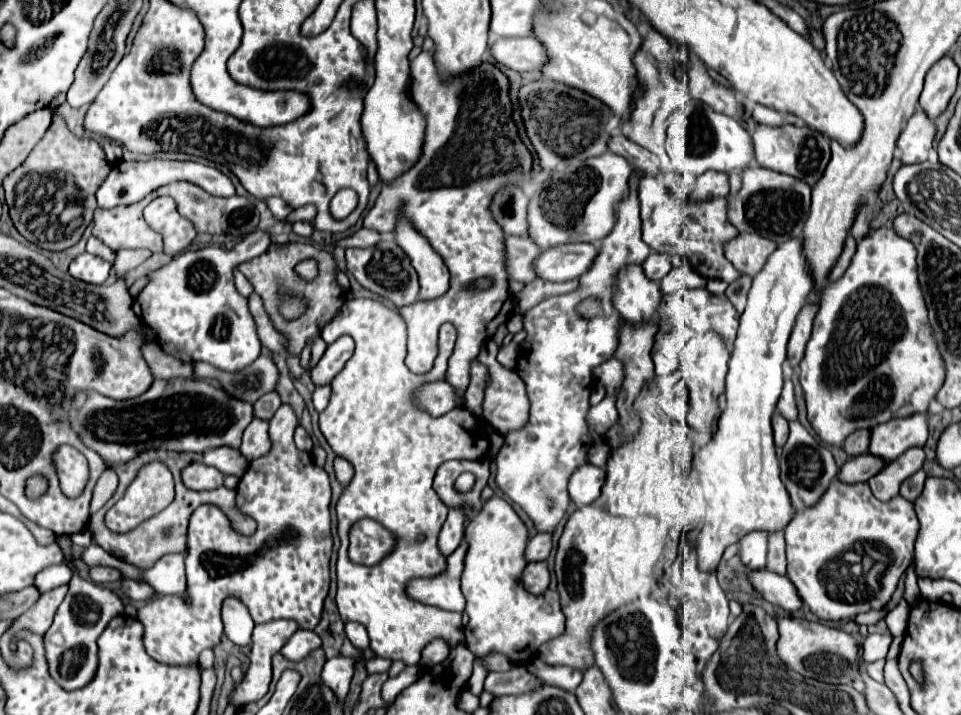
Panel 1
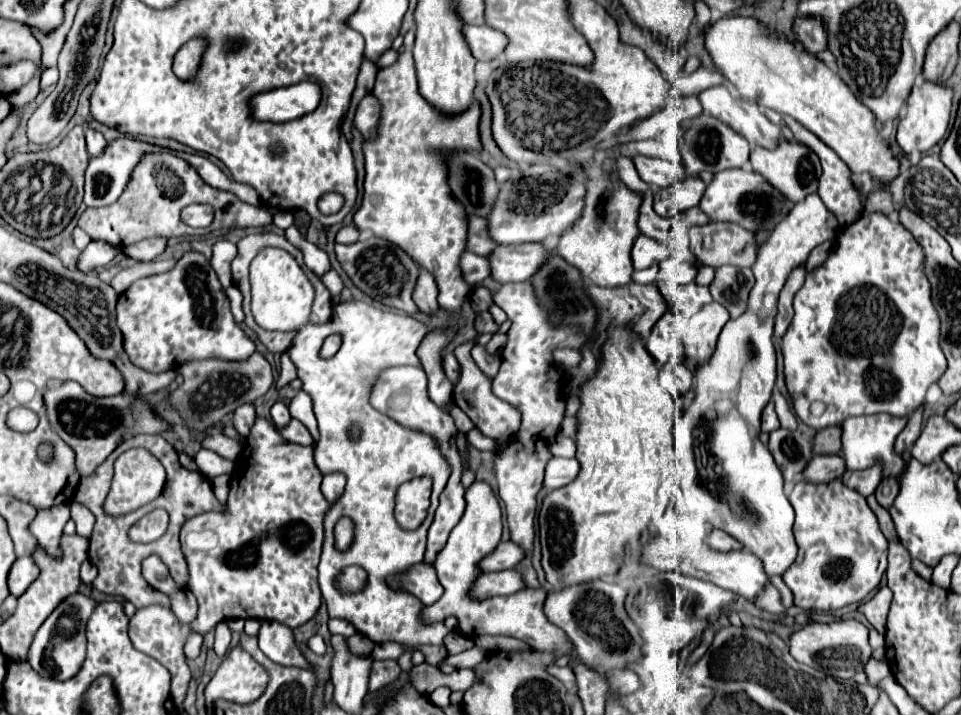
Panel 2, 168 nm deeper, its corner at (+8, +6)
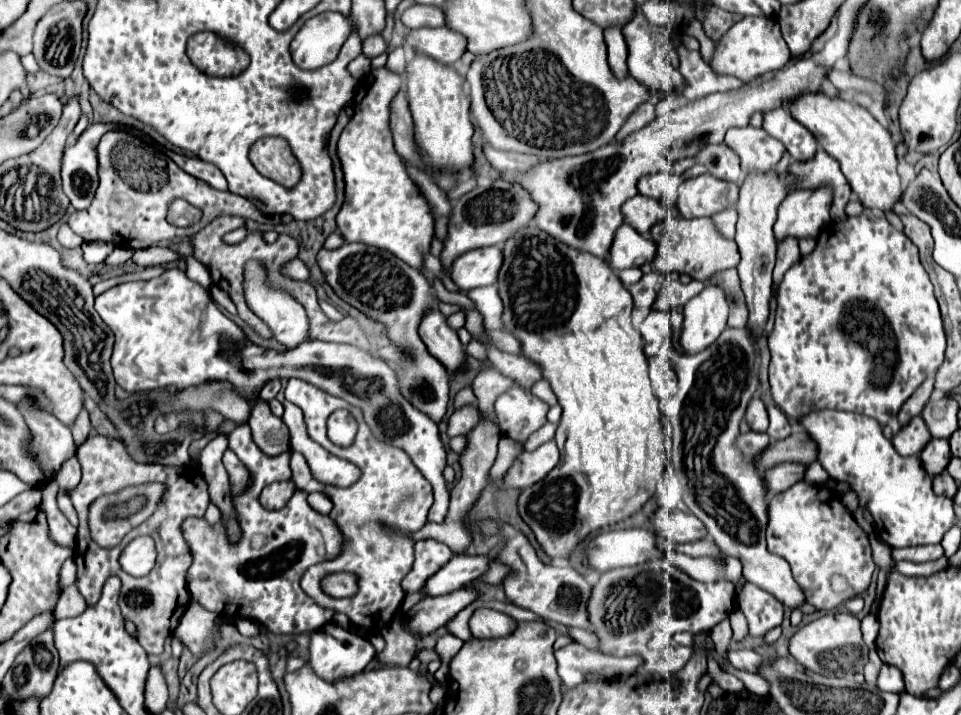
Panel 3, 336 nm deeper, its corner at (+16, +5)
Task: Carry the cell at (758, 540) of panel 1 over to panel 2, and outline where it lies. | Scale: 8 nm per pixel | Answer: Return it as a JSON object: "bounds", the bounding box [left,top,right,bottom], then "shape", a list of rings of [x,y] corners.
{"bounds":[708,529,744,551],"shape":[[[714,529],[710,535],[708,535],[708,545],[716,551],[740,551],[744,549],[742,543],[738,543],[736,539],[732,539],[728,533],[720,531],[720,529]]]}

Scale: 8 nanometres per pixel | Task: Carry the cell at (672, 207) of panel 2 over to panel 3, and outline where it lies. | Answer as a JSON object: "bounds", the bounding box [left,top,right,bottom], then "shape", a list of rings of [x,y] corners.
{"bounds":[622,194,668,236],"shape":[[[636,194],[634,198],[624,202],[622,216],[628,226],[632,226],[638,234],[646,236],[652,224],[668,218],[668,208],[664,208],[664,204],[656,204],[656,200],[648,200],[646,196]]]}

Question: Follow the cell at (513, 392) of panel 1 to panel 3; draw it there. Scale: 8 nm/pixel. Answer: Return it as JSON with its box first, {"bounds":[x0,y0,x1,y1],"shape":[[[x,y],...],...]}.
{"bounds":[448,406,478,438],"shape":[[[464,406],[460,410],[456,410],[450,420],[448,420],[448,438],[454,438],[454,436],[462,436],[464,432],[472,430],[472,426],[476,426],[478,422],[478,410],[474,406]]]}

